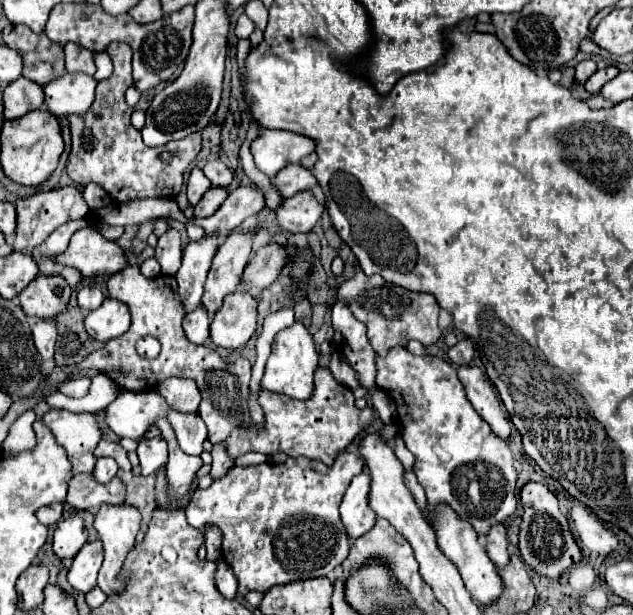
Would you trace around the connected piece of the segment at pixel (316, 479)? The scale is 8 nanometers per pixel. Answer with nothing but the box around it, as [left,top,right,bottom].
[185,452,364,594]

